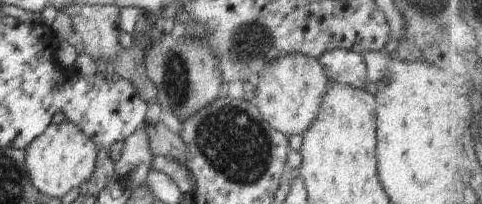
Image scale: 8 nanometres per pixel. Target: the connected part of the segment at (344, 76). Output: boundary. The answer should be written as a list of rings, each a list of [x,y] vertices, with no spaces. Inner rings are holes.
[[[333,49],[317,58],[324,66],[330,82],[341,82],[351,88],[372,90],[373,83],[367,77],[367,66],[363,54],[352,50]]]

